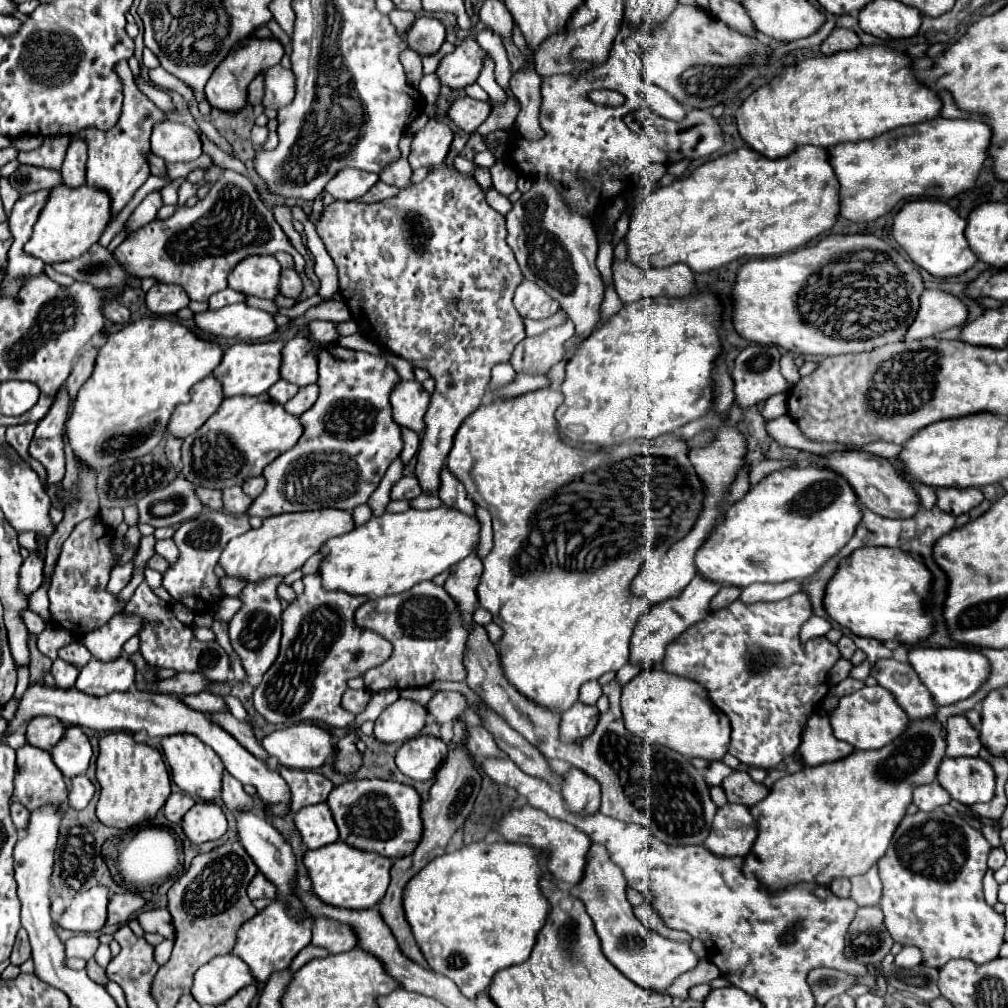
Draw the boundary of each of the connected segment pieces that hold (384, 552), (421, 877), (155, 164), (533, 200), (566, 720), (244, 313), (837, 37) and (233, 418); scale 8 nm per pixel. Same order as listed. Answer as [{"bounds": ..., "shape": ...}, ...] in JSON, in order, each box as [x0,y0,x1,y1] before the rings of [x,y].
[{"bounds":[318,507,480,597],"shape":[[[450,507],[428,511],[408,509],[404,513],[384,513],[370,517],[364,525],[356,525],[350,533],[326,539],[320,547],[322,561],[318,573],[326,591],[344,591],[348,595],[388,597],[414,587],[420,581],[430,581],[438,573],[450,569],[478,543],[480,523]]]},{"bounds":[402,841,550,999],"shape":[[[476,841],[454,853],[432,859],[422,871],[418,871],[418,875],[414,875],[414,879],[410,879],[410,883],[406,883],[402,891],[406,921],[428,965],[436,973],[452,979],[470,999],[486,993],[492,977],[500,969],[524,963],[530,957],[536,935],[544,927],[550,911],[550,903],[538,889],[538,881],[546,873],[548,871],[538,861],[532,847],[506,841],[496,841],[490,845],[486,841]]]},{"bounds":[146,153,166,175],"shape":[[[150,153],[150,155],[146,157],[146,161],[150,163],[150,173],[152,173],[152,175],[164,175],[164,173],[166,173],[164,159],[158,159],[158,155]]]},{"bounds":[506,177,604,345],"shape":[[[542,177],[535,179],[532,188],[513,204],[506,215],[508,245],[512,247],[524,279],[538,283],[552,295],[576,325],[578,345],[588,337],[600,317],[604,285],[594,265],[598,241],[594,225],[578,215],[572,215],[562,201],[562,188]]]},{"bounds":[560,703,598,743],"shape":[[[574,703],[560,721],[560,739],[562,743],[576,743],[580,739],[586,739],[586,735],[592,733],[592,729],[598,723],[598,707],[590,707],[584,703]]]},{"bounds":[194,303,276,341],"shape":[[[246,303],[196,313],[194,323],[214,337],[234,337],[240,341],[264,339],[276,331],[276,323],[270,313],[248,307]]]},{"bounds":[820,29,860,55],"shape":[[[834,29],[826,41],[820,45],[820,51],[824,55],[832,55],[838,51],[848,51],[848,49],[856,49],[860,45],[860,39],[854,31],[850,29]]]},{"bounds":[182,393,304,489],"shape":[[[266,393],[258,397],[226,397],[220,409],[182,445],[182,477],[196,487],[226,489],[242,485],[246,479],[260,475],[262,469],[292,449],[304,427],[298,417],[290,415],[284,405],[274,403]]]}]

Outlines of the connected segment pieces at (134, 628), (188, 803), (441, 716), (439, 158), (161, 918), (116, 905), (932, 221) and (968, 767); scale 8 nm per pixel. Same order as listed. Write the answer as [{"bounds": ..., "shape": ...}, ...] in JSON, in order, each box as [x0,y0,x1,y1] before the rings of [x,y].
[{"bounds":[76,613,142,661],"shape":[[[120,613],[106,627],[100,627],[98,631],[88,631],[86,635],[78,635],[76,641],[84,643],[84,647],[92,653],[94,659],[98,661],[114,661],[122,655],[122,645],[138,635],[142,629],[142,619],[134,615]]]},{"bounds":[164,793,196,823],"shape":[[[172,793],[172,795],[168,797],[166,805],[164,805],[164,815],[166,815],[168,821],[180,823],[182,817],[186,815],[186,811],[188,811],[194,803],[196,803],[196,801],[194,801],[190,795],[186,795],[186,793]]]},{"bounds":[426,691,466,723],"shape":[[[440,691],[436,693],[428,703],[426,711],[436,719],[436,723],[456,721],[456,717],[466,709],[466,699],[460,693],[452,691]]]},{"bounds":[408,119,452,171],"shape":[[[430,119],[418,133],[412,137],[408,163],[416,171],[420,167],[436,167],[444,163],[452,143],[452,131],[448,125]]]},{"bounds":[138,909,174,939],"shape":[[[152,909],[152,911],[142,911],[138,917],[140,927],[144,933],[158,933],[164,939],[174,939],[174,927],[172,927],[172,917],[168,909]]]},{"bounds":[108,893,144,925],"shape":[[[120,893],[110,897],[108,905],[108,925],[124,925],[128,919],[144,907],[144,897],[136,893]]]},{"bounds":[894,199,978,279],"shape":[[[916,199],[904,203],[904,207],[894,217],[894,237],[918,267],[926,269],[938,279],[948,279],[966,273],[978,261],[972,249],[968,247],[964,235],[966,225],[966,219],[962,219],[946,203],[934,199]]]},{"bounds":[938,757,996,805],"shape":[[[980,757],[944,759],[938,767],[938,783],[964,805],[986,803],[994,797],[996,773]]]}]

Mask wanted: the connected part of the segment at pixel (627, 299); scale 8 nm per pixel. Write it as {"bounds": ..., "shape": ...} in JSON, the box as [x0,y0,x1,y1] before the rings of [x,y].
{"bounds":[612,261,694,305],"shape":[[[622,261],[614,263],[612,269],[616,293],[624,305],[636,303],[644,297],[686,297],[694,293],[694,273],[682,263],[646,271]]]}

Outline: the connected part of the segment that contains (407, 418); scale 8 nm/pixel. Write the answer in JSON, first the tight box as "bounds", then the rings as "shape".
{"bounds":[390,379,430,433],"shape":[[[400,379],[390,395],[394,421],[418,433],[424,429],[422,417],[426,413],[428,403],[430,403],[430,393],[426,393],[418,381]]]}

